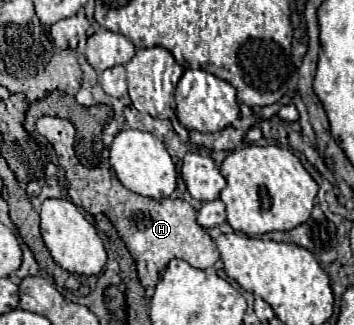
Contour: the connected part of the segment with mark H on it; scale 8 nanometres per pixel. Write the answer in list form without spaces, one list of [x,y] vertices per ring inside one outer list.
[[[41,117],[37,121],[37,131],[41,135],[47,137],[47,141],[53,145],[53,149],[57,151],[57,157],[59,157],[59,165],[65,169],[65,177],[69,181],[69,197],[75,205],[81,205],[87,213],[105,213],[109,217],[109,221],[115,225],[119,237],[123,239],[123,243],[127,245],[131,257],[135,259],[135,267],[137,267],[137,275],[139,275],[139,281],[141,285],[145,287],[145,293],[151,297],[153,295],[153,289],[161,277],[161,271],[165,269],[165,265],[171,261],[171,259],[183,259],[187,261],[189,265],[197,267],[197,269],[207,269],[207,267],[213,267],[215,261],[219,259],[219,251],[213,243],[213,239],[207,235],[207,231],[197,223],[195,219],[195,209],[183,201],[183,199],[161,199],[161,201],[155,201],[151,197],[143,197],[143,195],[137,195],[129,189],[125,189],[121,185],[121,181],[117,179],[115,171],[113,169],[87,169],[79,163],[79,159],[75,157],[74,143],[75,143],[75,128],[67,119],[59,119],[59,117]]]

